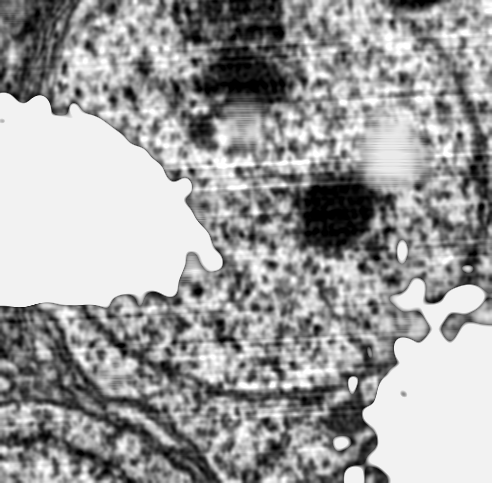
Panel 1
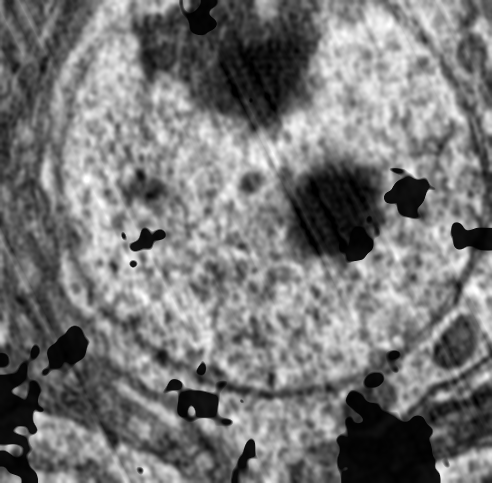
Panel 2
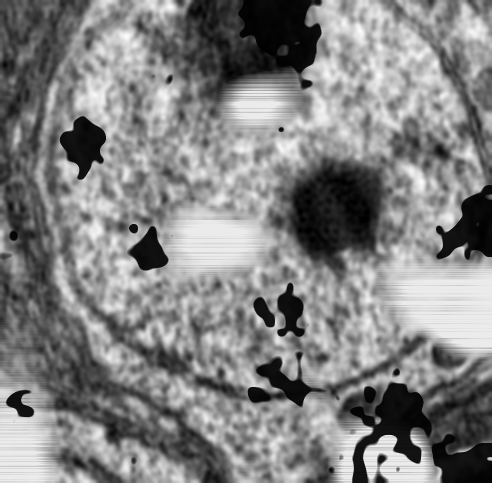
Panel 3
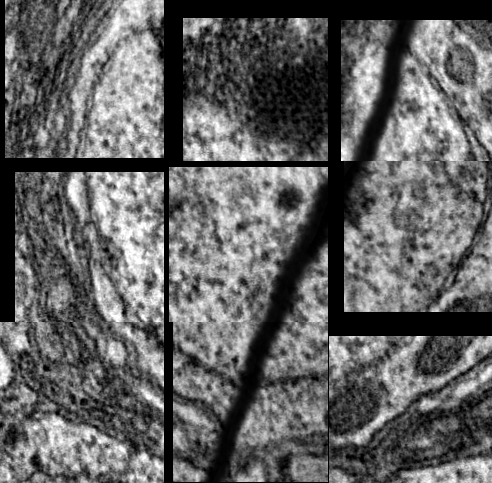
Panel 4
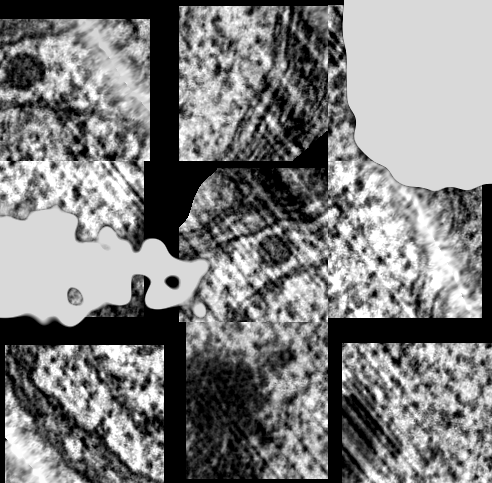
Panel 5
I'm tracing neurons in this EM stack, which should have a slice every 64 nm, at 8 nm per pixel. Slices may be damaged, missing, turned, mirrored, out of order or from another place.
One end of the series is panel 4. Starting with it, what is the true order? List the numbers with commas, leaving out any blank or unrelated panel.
4, 2, 3, 5, 1

